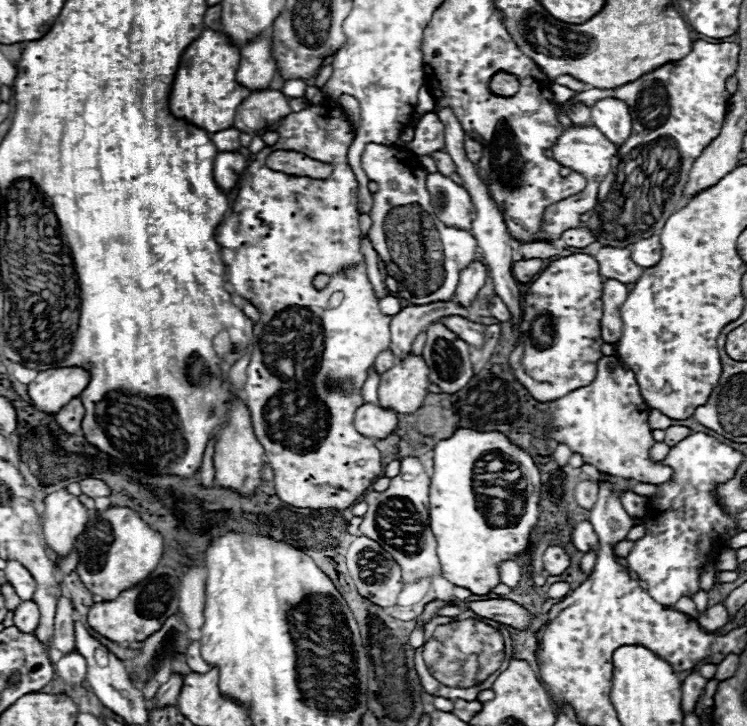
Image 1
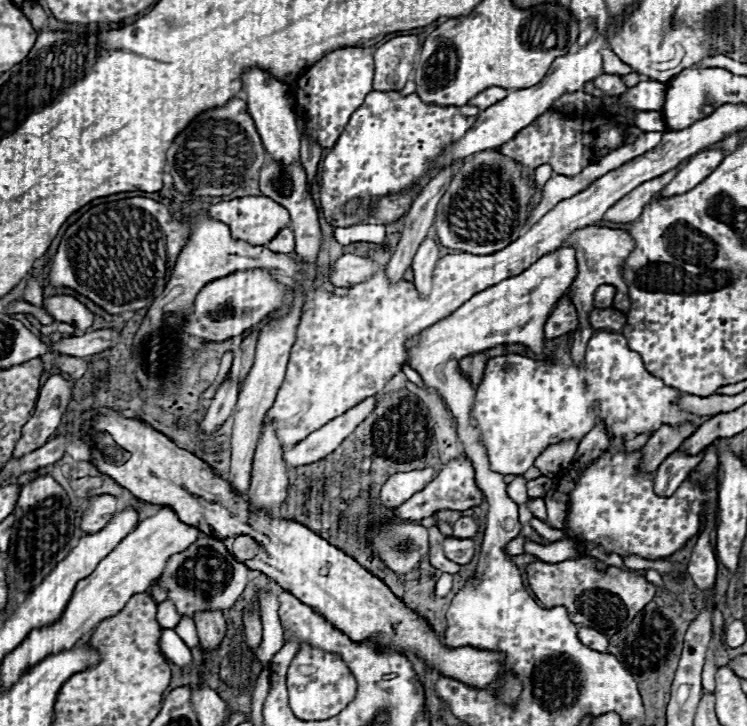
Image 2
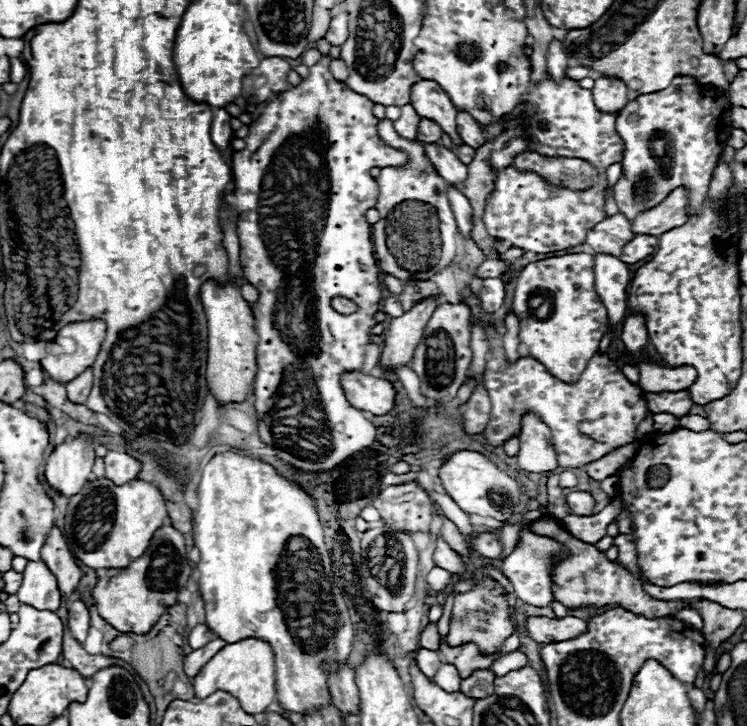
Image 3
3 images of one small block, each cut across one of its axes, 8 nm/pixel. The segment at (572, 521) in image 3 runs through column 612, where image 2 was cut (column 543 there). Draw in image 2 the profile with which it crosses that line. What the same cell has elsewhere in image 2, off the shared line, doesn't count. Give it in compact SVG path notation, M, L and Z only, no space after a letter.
M530 498L528 500L528 508L532 510L532 514L540 520L546 522L546 508L544 508L544 500L542 498Z

